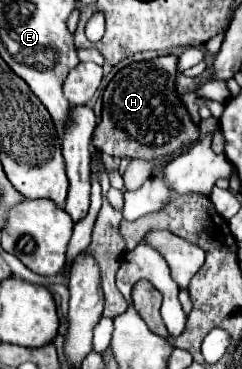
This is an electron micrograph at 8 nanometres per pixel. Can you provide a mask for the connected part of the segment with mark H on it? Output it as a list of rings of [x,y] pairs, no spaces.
[[[161,56],[147,62],[137,62],[125,66],[115,74],[109,86],[103,92],[103,116],[97,124],[97,140],[93,136],[93,146],[99,152],[107,152],[117,158],[155,158],[155,156],[171,156],[179,146],[185,146],[197,140],[197,126],[191,122],[185,106],[179,102],[175,92],[175,74],[177,74],[177,56]]]

